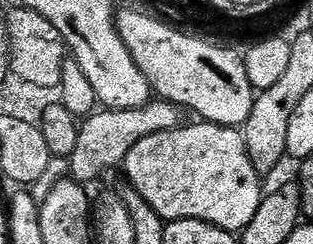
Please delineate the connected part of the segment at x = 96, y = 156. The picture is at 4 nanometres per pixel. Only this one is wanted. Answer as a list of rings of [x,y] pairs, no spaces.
[[[152,98],[144,106],[128,110],[107,108],[95,111],[93,116],[87,116],[81,121],[76,138],[76,150],[72,150],[68,158],[69,175],[79,184],[90,186],[93,180],[100,179],[105,172],[110,172],[113,168],[121,169],[136,142],[144,142],[144,138],[152,138],[152,134],[183,127],[182,116],[184,117],[183,109],[161,98]]]

